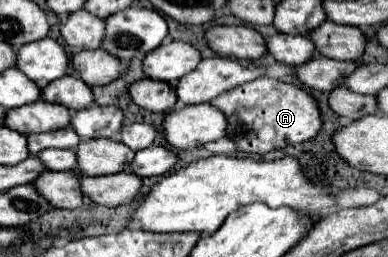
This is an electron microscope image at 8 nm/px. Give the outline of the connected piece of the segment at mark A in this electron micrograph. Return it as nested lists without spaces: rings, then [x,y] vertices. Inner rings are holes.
[[[259,76],[251,82],[245,82],[243,86],[227,90],[211,100],[211,104],[225,114],[227,138],[231,138],[237,150],[245,154],[267,154],[289,144],[311,140],[321,128],[315,100],[305,90],[269,76]]]

